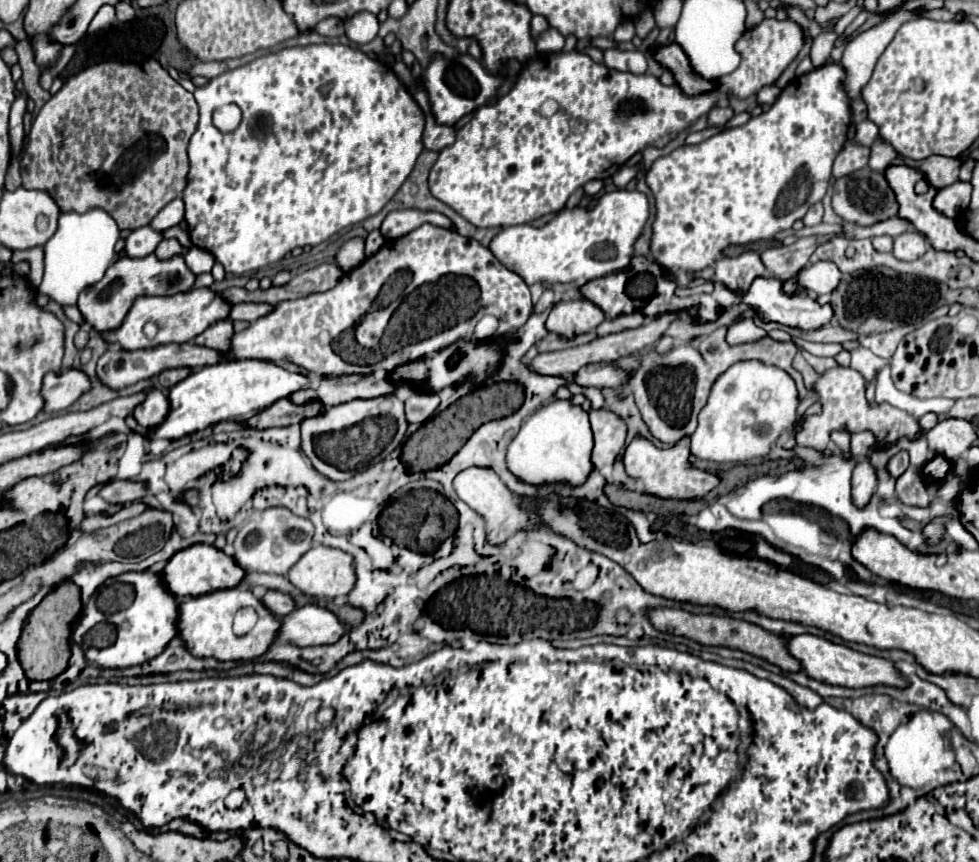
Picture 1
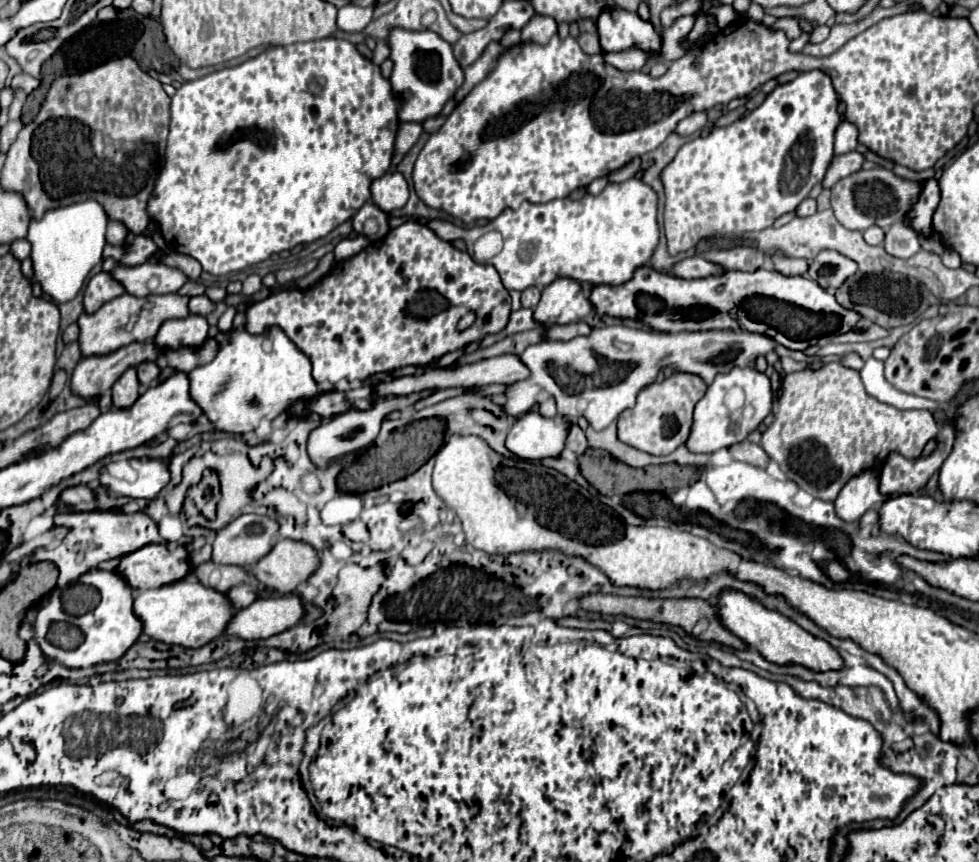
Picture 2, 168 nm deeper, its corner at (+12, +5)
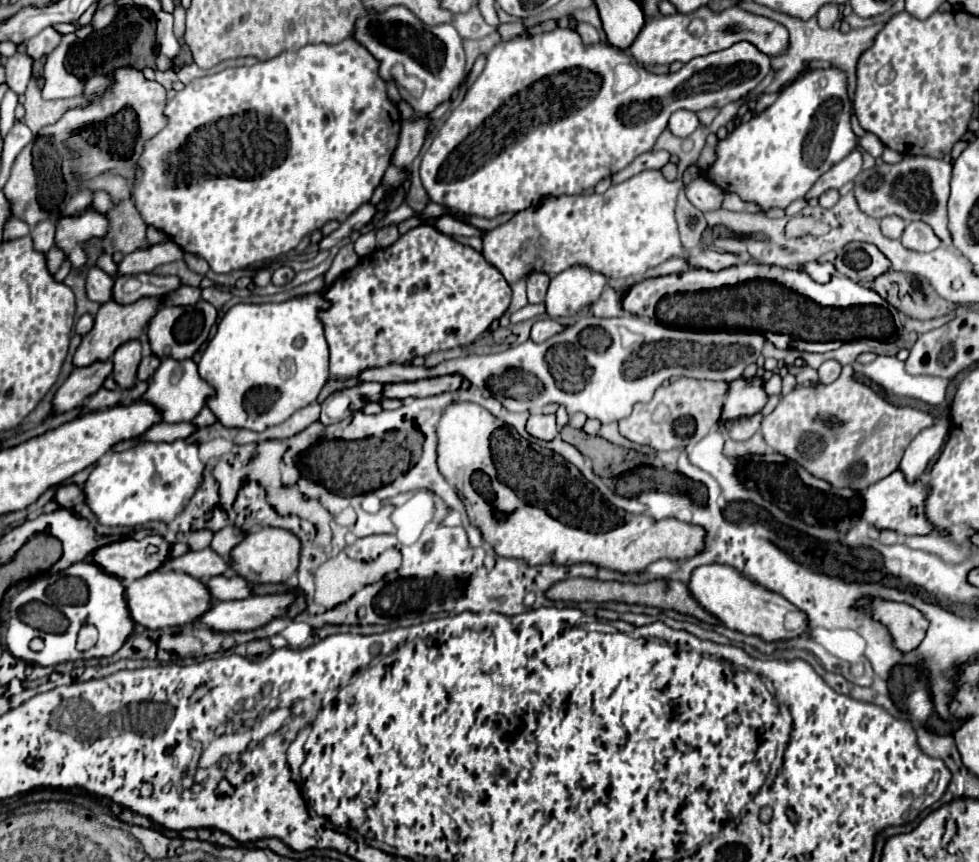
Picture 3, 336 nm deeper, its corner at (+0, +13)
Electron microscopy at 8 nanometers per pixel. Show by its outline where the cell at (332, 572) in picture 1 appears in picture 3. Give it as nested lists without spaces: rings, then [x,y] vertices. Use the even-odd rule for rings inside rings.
[[[258,529],[244,535],[244,539],[230,551],[230,569],[234,569],[248,583],[282,583],[296,573],[300,557],[300,541],[284,529]]]

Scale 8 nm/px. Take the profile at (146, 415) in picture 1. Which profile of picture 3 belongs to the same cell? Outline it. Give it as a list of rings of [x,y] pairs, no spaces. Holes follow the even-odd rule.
[[[138,339],[126,341],[114,351],[114,355],[112,355],[112,363],[114,363],[112,377],[122,389],[130,389],[134,385],[136,365],[140,363],[140,357],[142,357],[142,347],[140,347]]]

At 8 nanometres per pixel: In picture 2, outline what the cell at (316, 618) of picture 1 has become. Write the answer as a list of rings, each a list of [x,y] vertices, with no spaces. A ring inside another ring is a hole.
[[[296,593],[284,597],[256,599],[250,607],[240,609],[228,623],[226,635],[240,639],[268,639],[292,629],[306,615]]]

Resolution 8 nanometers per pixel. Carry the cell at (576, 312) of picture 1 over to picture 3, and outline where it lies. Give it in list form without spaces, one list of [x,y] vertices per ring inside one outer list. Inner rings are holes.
[[[572,265],[558,273],[546,293],[546,313],[556,317],[576,315],[582,307],[592,305],[606,285],[606,277],[584,267]]]

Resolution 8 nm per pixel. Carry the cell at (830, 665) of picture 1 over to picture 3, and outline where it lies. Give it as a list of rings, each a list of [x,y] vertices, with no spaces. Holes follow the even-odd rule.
[[[710,563],[696,567],[688,581],[690,595],[704,607],[710,615],[714,615],[728,629],[736,629],[746,635],[758,635],[764,641],[780,641],[798,637],[808,627],[806,615],[798,611],[792,603],[788,603],[782,595],[772,593],[768,589],[756,589],[752,581],[744,581],[736,569],[720,563]]]

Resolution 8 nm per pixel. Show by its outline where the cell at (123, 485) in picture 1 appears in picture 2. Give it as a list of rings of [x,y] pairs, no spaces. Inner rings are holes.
[[[76,485],[64,489],[60,499],[72,507],[72,511],[94,511],[96,509],[96,493],[88,485]]]

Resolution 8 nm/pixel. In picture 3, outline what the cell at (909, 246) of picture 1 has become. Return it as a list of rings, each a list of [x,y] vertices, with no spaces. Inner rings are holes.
[[[912,221],[906,225],[902,235],[902,245],[912,251],[934,251],[942,245],[942,241],[936,237],[930,225],[922,221]]]

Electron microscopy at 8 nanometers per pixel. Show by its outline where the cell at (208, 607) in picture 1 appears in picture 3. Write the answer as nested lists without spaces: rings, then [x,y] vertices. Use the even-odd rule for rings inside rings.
[[[156,569],[132,581],[124,589],[124,597],[130,611],[130,619],[134,619],[134,623],[144,625],[148,629],[192,623],[192,617],[200,617],[200,613],[208,609],[208,601],[212,601],[212,597],[208,597],[208,589],[204,589],[204,583],[200,579],[170,569]]]

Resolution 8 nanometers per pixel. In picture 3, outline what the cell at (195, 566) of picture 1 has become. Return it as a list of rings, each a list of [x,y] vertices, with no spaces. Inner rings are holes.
[[[146,535],[140,541],[126,537],[98,547],[92,553],[92,561],[124,585],[130,585],[130,581],[162,567],[168,559],[168,549],[170,545],[160,535]]]

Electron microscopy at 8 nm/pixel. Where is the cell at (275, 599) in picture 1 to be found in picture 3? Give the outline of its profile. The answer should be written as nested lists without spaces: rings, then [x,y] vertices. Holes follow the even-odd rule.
[[[224,573],[224,575],[210,577],[206,581],[206,587],[216,601],[220,601],[220,599],[222,601],[246,599],[252,595],[252,589],[248,587],[248,583],[240,581],[240,577],[236,577],[236,573]]]

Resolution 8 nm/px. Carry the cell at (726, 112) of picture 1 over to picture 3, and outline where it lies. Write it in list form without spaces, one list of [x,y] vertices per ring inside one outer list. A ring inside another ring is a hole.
[[[684,109],[672,113],[672,117],[670,117],[670,121],[668,121],[668,129],[670,129],[672,135],[676,135],[676,137],[688,137],[690,133],[694,133],[694,131],[698,129],[698,125],[700,125],[700,121],[698,121],[696,113],[684,111]]]

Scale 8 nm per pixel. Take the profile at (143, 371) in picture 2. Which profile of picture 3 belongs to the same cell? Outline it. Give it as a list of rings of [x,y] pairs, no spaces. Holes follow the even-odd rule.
[[[144,345],[144,353],[142,353],[142,361],[138,365],[138,373],[136,377],[140,381],[146,381],[148,377],[152,377],[152,373],[156,371],[156,365],[160,365],[158,357],[152,357],[152,351],[148,349],[148,345]]]

